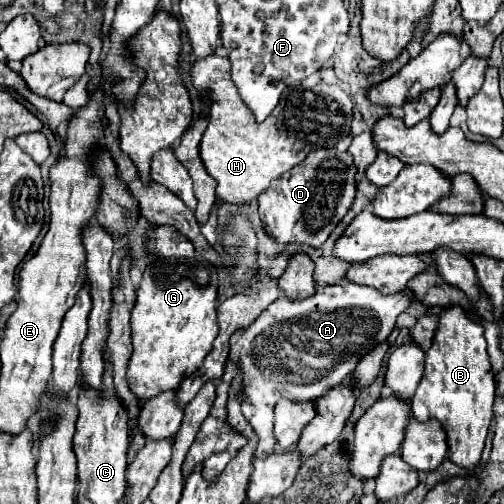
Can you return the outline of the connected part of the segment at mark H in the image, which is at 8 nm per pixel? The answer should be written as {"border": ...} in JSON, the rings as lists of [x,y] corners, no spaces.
{"border":[[[218,46],[214,54],[196,60],[192,68],[192,82],[206,98],[210,92],[210,122],[200,142],[202,162],[212,178],[216,178],[216,196],[222,202],[236,206],[256,200],[272,180],[300,164],[312,150],[322,144],[338,144],[350,134],[352,100],[340,86],[318,84],[314,88],[286,88],[280,104],[264,122],[256,122],[252,110],[240,98],[230,76],[228,50]]]}

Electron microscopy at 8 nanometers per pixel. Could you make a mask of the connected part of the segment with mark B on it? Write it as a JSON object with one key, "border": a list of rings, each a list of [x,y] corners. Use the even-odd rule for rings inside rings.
{"border":[[[452,306],[440,314],[440,330],[434,344],[426,350],[424,376],[412,396],[412,416],[420,422],[438,420],[448,434],[450,462],[472,474],[484,450],[488,426],[492,420],[494,404],[494,374],[486,352],[484,328],[480,322],[470,320],[462,306]]]}

